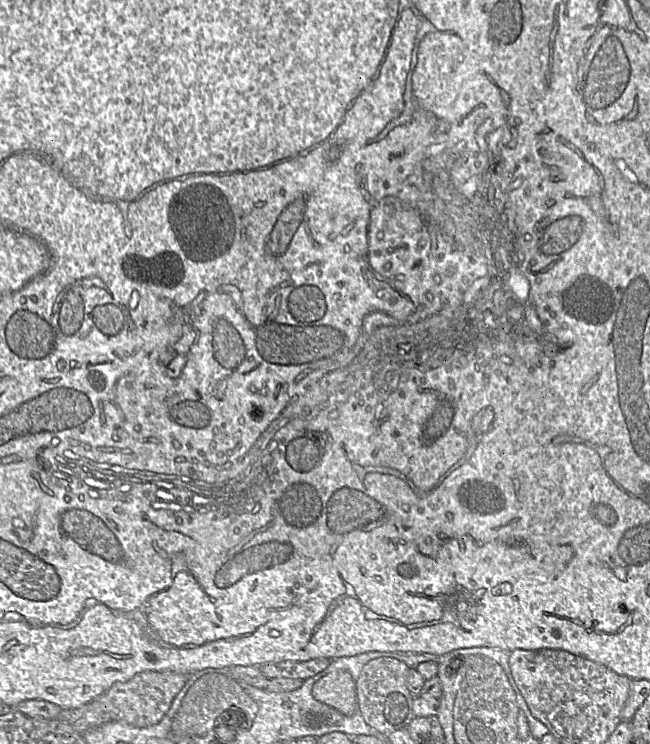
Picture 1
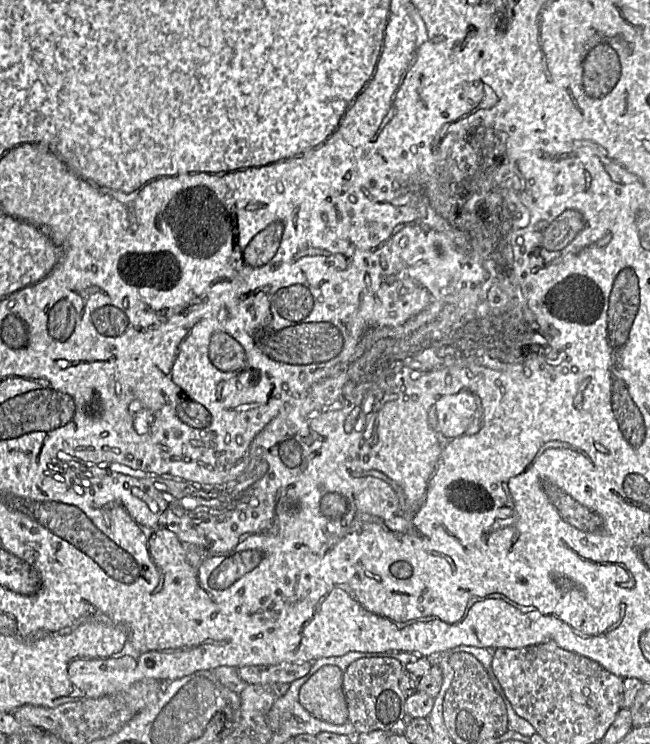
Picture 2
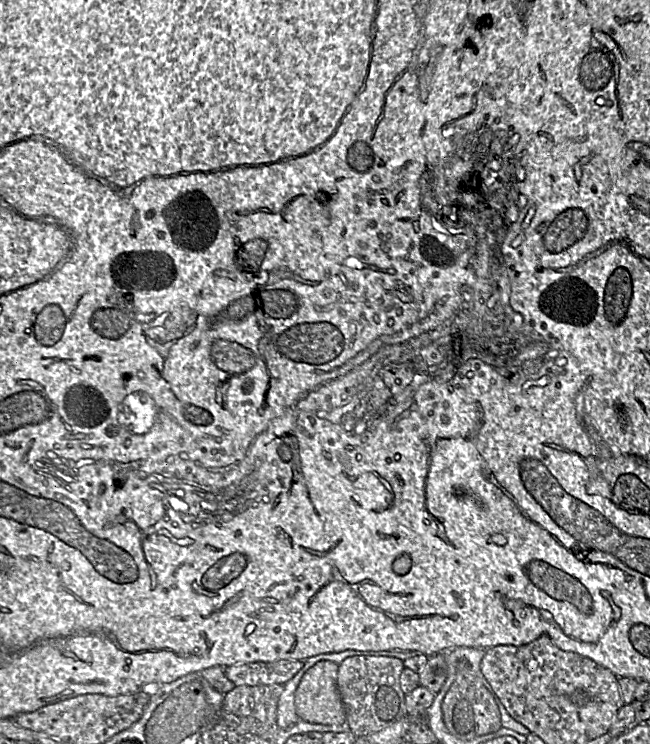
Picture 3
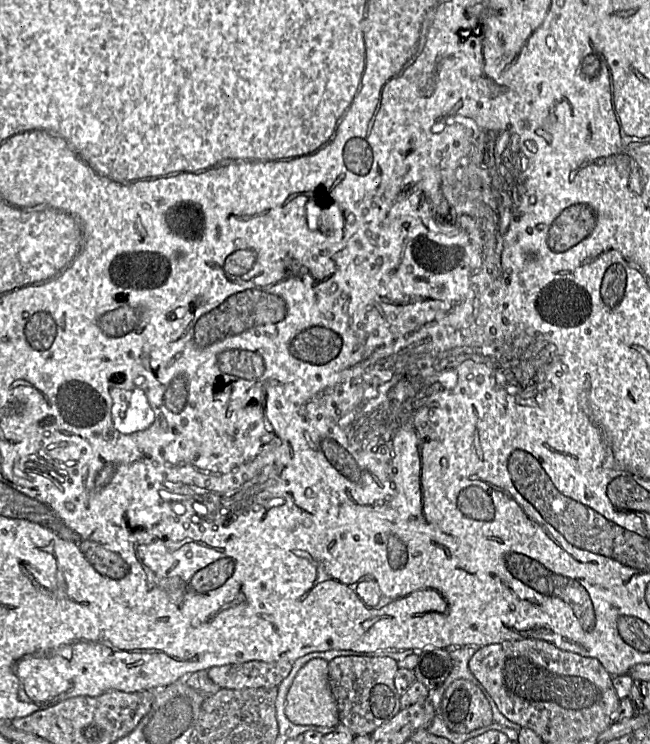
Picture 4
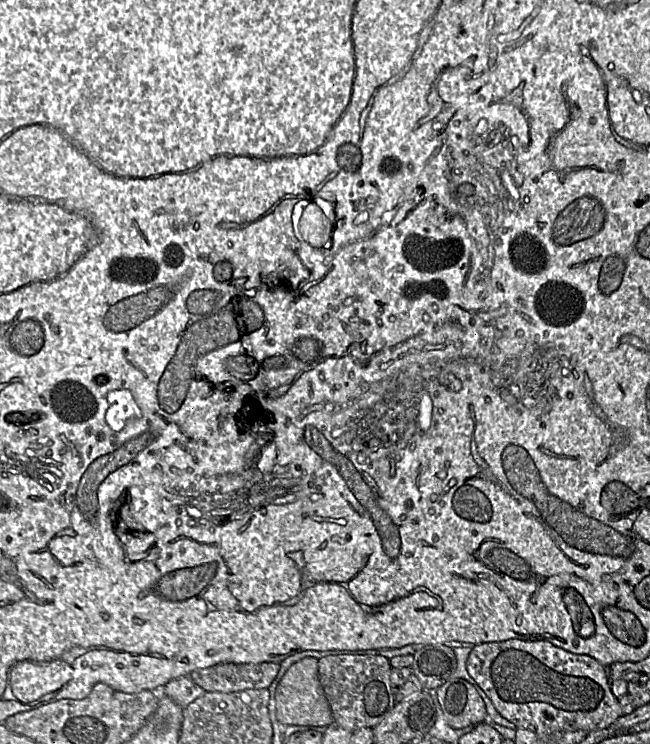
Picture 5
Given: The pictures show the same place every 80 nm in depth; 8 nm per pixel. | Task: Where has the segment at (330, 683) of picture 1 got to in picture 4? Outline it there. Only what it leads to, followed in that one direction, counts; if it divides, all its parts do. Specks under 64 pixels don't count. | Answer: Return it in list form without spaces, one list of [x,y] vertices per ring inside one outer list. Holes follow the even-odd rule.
[[[314,658],[296,674],[285,703],[285,714],[293,724],[334,728],[339,725],[338,706],[329,685],[328,665],[329,663],[323,658]]]

